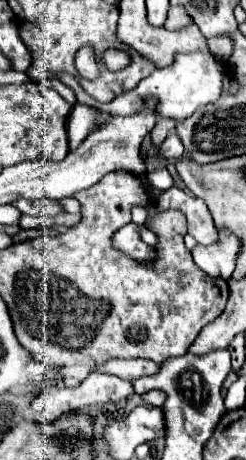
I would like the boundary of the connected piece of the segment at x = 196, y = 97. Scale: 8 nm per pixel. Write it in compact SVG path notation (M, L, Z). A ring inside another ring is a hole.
M212 51L178 53L170 67L156 69L150 77L142 79L136 89L126 91L126 93L118 95L114 101L105 104L99 103L87 95L80 87L78 80L74 79L75 77L70 74L58 72L57 76L63 84L75 93L78 103L96 107L106 115L132 115L132 113L142 109L142 105L144 105L142 97L154 95L154 97L158 97L158 115L182 121L182 119L190 117L196 109L200 109L200 107L204 107L208 103L214 103L220 97L220 93L222 93L222 71L226 71L226 65L228 65L228 61L224 57L214 55Z

